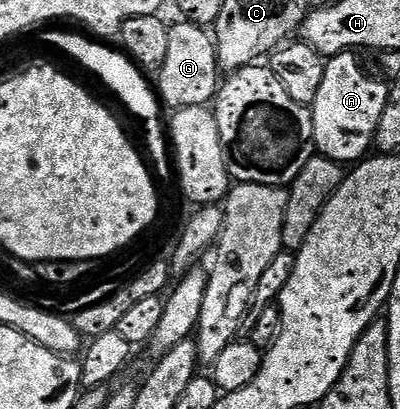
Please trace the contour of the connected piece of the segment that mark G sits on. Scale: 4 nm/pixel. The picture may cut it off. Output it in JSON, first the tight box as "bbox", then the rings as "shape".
{"bbox":[157,20,221,110],"shape":[[[180,20],[180,25],[172,24],[169,28],[169,48],[165,63],[157,74],[157,93],[168,110],[210,106],[219,92],[221,70],[219,54],[215,51],[214,36],[204,26],[194,25],[192,21]]]}

